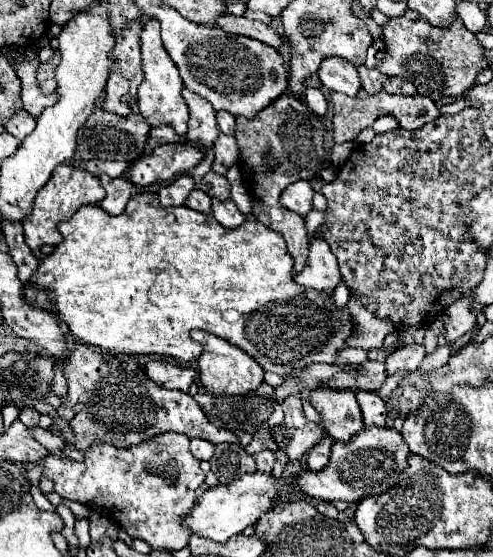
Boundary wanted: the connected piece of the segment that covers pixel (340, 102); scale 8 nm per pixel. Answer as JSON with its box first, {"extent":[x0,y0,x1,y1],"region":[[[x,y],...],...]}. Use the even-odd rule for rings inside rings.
{"extent":[331,91,441,143],"region":[[[359,91],[357,97],[345,97],[343,93],[333,93],[331,101],[333,101],[333,109],[335,109],[335,117],[333,117],[335,143],[347,143],[347,141],[357,139],[357,135],[363,129],[371,127],[377,117],[384,115],[394,116],[399,121],[399,125],[409,129],[409,131],[415,131],[415,129],[423,127],[425,123],[429,123],[441,115],[439,107],[429,97],[423,97],[423,95],[407,97],[407,95],[391,95],[385,91],[375,95],[367,95],[367,91]]]}

